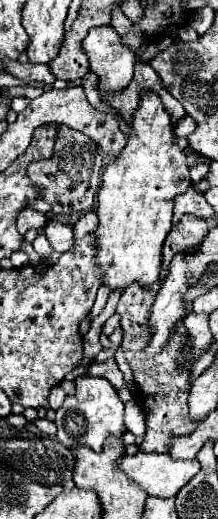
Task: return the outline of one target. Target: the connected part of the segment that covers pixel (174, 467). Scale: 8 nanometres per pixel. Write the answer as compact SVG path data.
M135 454L135 456L123 456L119 460L119 468L141 488L147 490L149 496L159 496L159 498L175 498L177 492L201 470L197 460L175 460L169 454Z

